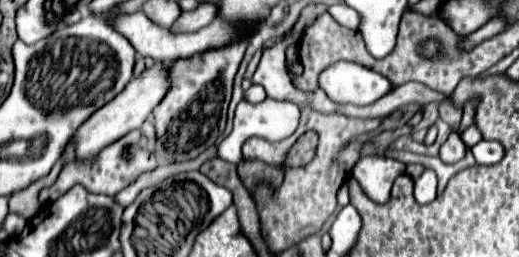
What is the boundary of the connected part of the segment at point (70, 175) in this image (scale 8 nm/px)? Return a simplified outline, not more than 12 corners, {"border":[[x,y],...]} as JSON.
{"border":[[140,131],[106,147],[92,165],[70,163],[40,203],[52,203],[76,183],[90,193],[116,195],[154,169],[140,151]]}

